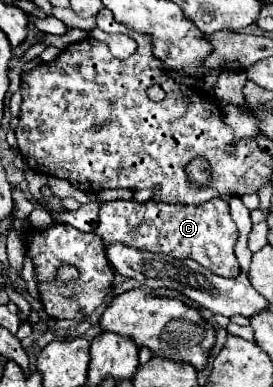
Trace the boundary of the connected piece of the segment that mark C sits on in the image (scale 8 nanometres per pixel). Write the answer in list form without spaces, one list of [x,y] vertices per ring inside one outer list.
[[[221,198],[203,202],[201,206],[197,206],[197,204],[165,204],[165,202],[157,202],[157,200],[149,200],[143,204],[137,200],[103,202],[101,210],[99,210],[99,224],[95,228],[95,234],[99,234],[103,238],[105,246],[109,246],[111,242],[121,242],[121,244],[129,244],[129,246],[139,248],[139,250],[161,252],[161,254],[169,254],[173,258],[197,260],[201,266],[205,266],[207,270],[211,270],[217,276],[237,278],[241,272],[239,262],[235,258],[235,252],[233,252],[233,246],[237,242],[237,226],[231,220],[229,204]]]

